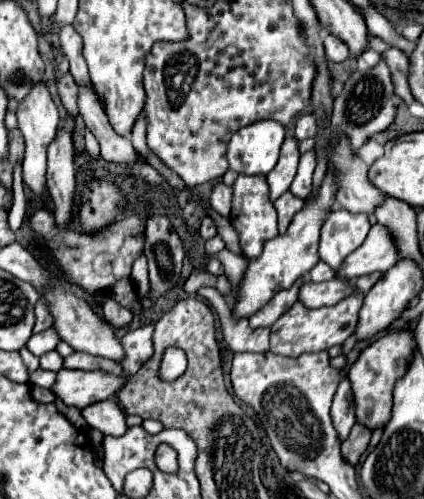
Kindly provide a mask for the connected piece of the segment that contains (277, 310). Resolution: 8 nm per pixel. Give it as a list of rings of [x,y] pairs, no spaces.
[[[292,284],[288,290],[278,292],[278,296],[274,296],[274,300],[270,300],[266,308],[262,308],[262,312],[254,312],[254,316],[250,316],[250,326],[252,328],[272,326],[296,300],[298,300],[298,284]]]

